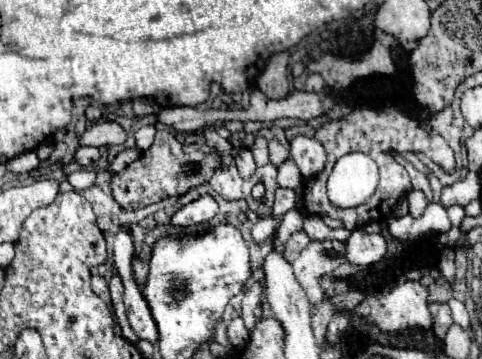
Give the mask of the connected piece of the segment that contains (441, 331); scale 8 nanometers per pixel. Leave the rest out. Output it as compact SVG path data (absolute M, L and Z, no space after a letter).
M442 303L442 305L440 305L440 309L438 309L438 315L434 317L434 329L436 329L436 333L438 333L438 337L440 337L440 339L446 335L446 331L448 331L448 327L450 327L450 325L452 325L450 307L448 307L448 303Z

